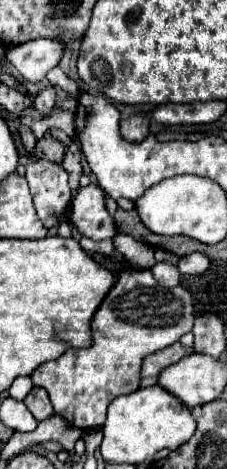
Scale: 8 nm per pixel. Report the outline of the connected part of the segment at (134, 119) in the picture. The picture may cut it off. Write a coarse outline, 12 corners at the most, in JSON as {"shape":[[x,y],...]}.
{"shape":[[131,115],[121,121],[121,135],[139,143],[149,135],[145,115]]}

